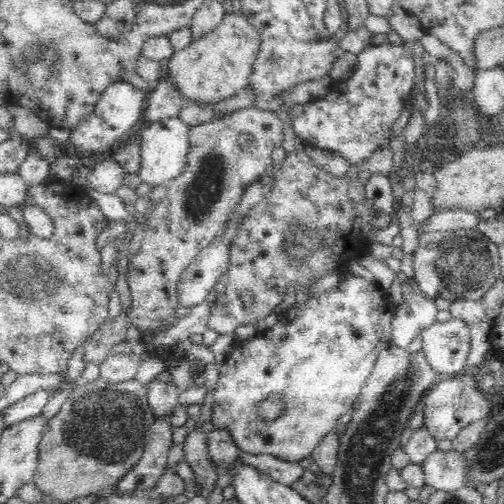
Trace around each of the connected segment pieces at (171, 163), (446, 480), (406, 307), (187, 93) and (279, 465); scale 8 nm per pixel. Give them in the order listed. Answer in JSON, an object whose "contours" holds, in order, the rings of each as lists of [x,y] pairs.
{"contours":[[[[179,116],[164,118],[158,123],[146,124],[140,131],[142,164],[138,174],[142,182],[153,185],[166,184],[177,177],[186,166],[189,151],[189,137],[191,126],[183,122]]],[[[436,449],[419,464],[424,483],[436,491],[451,491],[463,484],[463,456],[454,450]]],[[[417,291],[406,304],[398,306],[393,318],[393,343],[408,347],[416,334],[425,326],[437,321],[438,308],[435,299]]],[[[228,12],[223,22],[210,32],[205,32],[186,48],[174,49],[165,64],[166,80],[172,91],[182,99],[182,106],[190,104],[212,105],[239,94],[246,86],[252,72],[252,63],[258,54],[257,30],[238,12]]],[[[239,453],[239,462],[242,465],[255,468],[260,472],[271,476],[275,481],[289,485],[297,478],[300,478],[301,472],[304,470],[299,461],[291,461],[282,459],[282,457],[274,456],[274,453]]]]}

